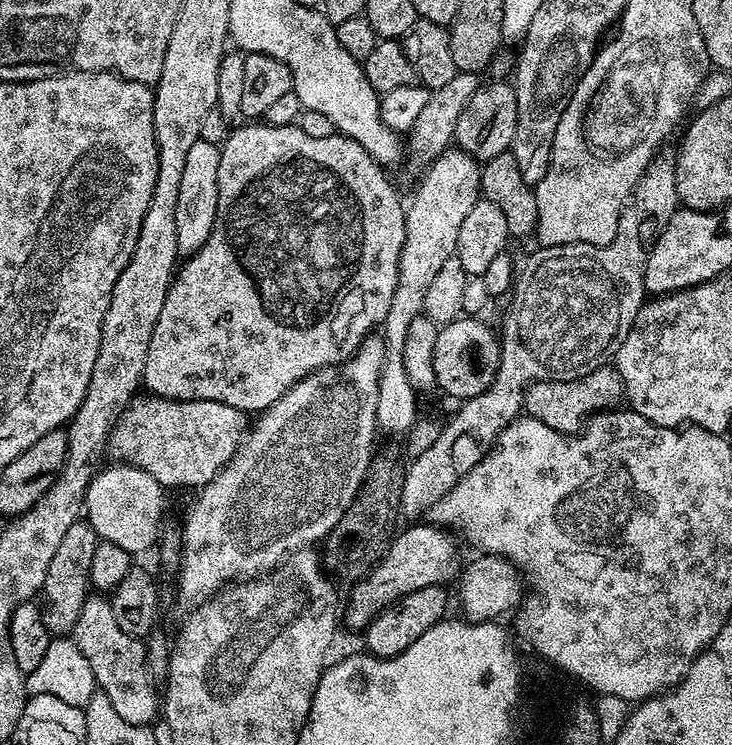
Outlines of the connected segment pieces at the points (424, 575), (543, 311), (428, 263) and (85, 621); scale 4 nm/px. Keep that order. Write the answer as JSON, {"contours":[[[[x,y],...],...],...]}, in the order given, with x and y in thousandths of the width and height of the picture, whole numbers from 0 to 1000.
{"contours":[[[[568,701],[546,717],[534,726],[529,741],[508,758],[501,772],[480,785],[481,801],[475,805],[475,817],[467,821],[469,831],[470,827],[475,831],[478,842],[501,844],[510,830],[531,811],[582,787],[611,785],[612,777],[624,772],[623,730],[617,726],[620,719],[616,713],[589,701]]],[[[899,207],[891,213],[889,223],[880,230],[880,238],[869,246],[869,252],[863,256],[863,266],[852,275],[850,287],[844,293],[844,314],[839,314],[839,325],[833,325],[828,330],[818,333],[817,330],[806,330],[805,328],[769,328],[768,330],[751,330],[750,333],[734,332],[732,340],[723,346],[716,354],[716,366],[713,364],[708,370],[708,387],[710,392],[701,391],[699,409],[694,413],[694,431],[689,435],[689,451],[686,446],[686,460],[683,463],[683,490],[678,498],[675,513],[669,513],[669,518],[658,529],[653,529],[648,534],[633,538],[627,544],[628,548],[617,558],[617,565],[608,568],[601,576],[598,588],[594,595],[570,613],[560,617],[559,628],[553,627],[549,634],[548,660],[546,660],[546,683],[545,691],[557,697],[557,701],[567,699],[570,695],[578,694],[586,682],[593,679],[593,674],[598,674],[598,668],[604,668],[612,659],[622,652],[626,643],[626,634],[617,630],[617,600],[622,599],[623,591],[628,591],[633,585],[646,585],[650,591],[676,592],[698,564],[704,564],[712,557],[716,545],[716,526],[723,515],[735,510],[787,510],[791,505],[798,505],[803,499],[810,499],[813,494],[821,493],[829,481],[840,479],[843,470],[850,464],[850,459],[855,454],[855,448],[861,448],[861,443],[866,438],[866,432],[872,427],[874,413],[883,407],[883,393],[880,389],[880,369],[883,368],[883,352],[888,346],[888,336],[893,336],[893,325],[899,325],[899,319],[904,314],[904,309],[910,309],[910,298],[915,298],[915,293],[921,293],[921,287],[930,278],[929,262],[926,260],[926,250],[923,248],[923,216],[915,208]]],[[[613,196],[602,209],[583,221],[585,232],[574,242],[563,274],[556,275],[555,325],[549,330],[549,346],[544,357],[544,384],[536,396],[533,416],[522,436],[525,452],[525,485],[516,507],[516,550],[514,572],[520,581],[531,580],[536,585],[551,587],[559,581],[571,562],[568,537],[571,529],[555,507],[555,490],[549,486],[549,464],[555,460],[555,446],[560,432],[579,417],[582,388],[593,379],[604,352],[619,348],[623,342],[626,309],[637,294],[637,287],[648,282],[650,270],[657,267],[656,227],[657,216],[650,215],[631,200]]],[[[126,797],[113,811],[109,827],[98,847],[98,858],[117,881],[135,928],[150,938],[156,953],[172,969],[195,976],[219,953],[219,934],[208,914],[201,893],[201,866],[195,858],[172,851],[157,834],[152,809],[138,799]]]]}

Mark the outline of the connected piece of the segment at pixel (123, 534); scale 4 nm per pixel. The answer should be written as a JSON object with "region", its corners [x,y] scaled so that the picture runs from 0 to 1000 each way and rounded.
{"region":[[[156,620],[135,630],[120,650],[115,690],[137,725],[150,726],[182,746],[208,737],[221,717],[225,656],[191,627]]]}

